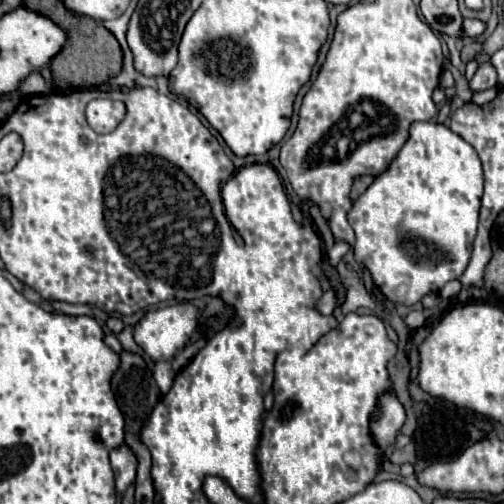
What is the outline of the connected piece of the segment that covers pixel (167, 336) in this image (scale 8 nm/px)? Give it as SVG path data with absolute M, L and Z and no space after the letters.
M192 304L166 306L148 312L134 328L138 346L158 364L166 364L180 350L196 328L196 310Z

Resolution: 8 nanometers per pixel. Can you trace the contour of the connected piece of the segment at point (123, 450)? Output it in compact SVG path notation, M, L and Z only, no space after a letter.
M122 444L110 452L110 462L112 462L114 474L116 474L116 490L124 492L136 478L138 460L136 460L134 452L126 444Z

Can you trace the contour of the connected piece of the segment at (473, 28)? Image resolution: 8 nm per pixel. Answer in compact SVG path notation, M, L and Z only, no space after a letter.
M466 18L464 20L464 34L466 36L482 36L486 30L486 22L482 20L476 20L476 18Z

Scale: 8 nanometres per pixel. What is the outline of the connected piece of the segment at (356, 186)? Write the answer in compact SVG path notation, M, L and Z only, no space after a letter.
M362 176L362 178L358 178L358 180L354 180L354 184L352 184L352 190L350 190L350 200L356 200L370 184L372 184L372 176Z

